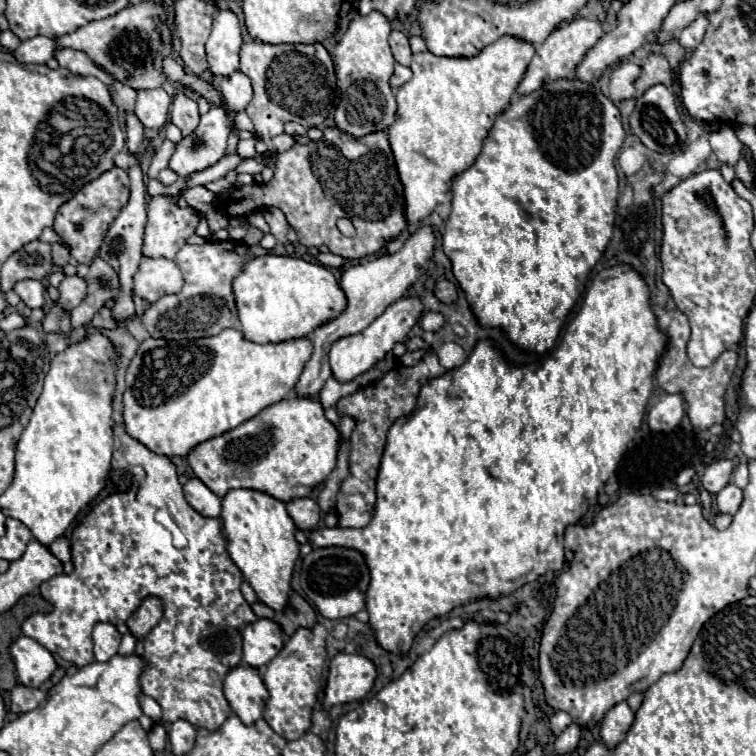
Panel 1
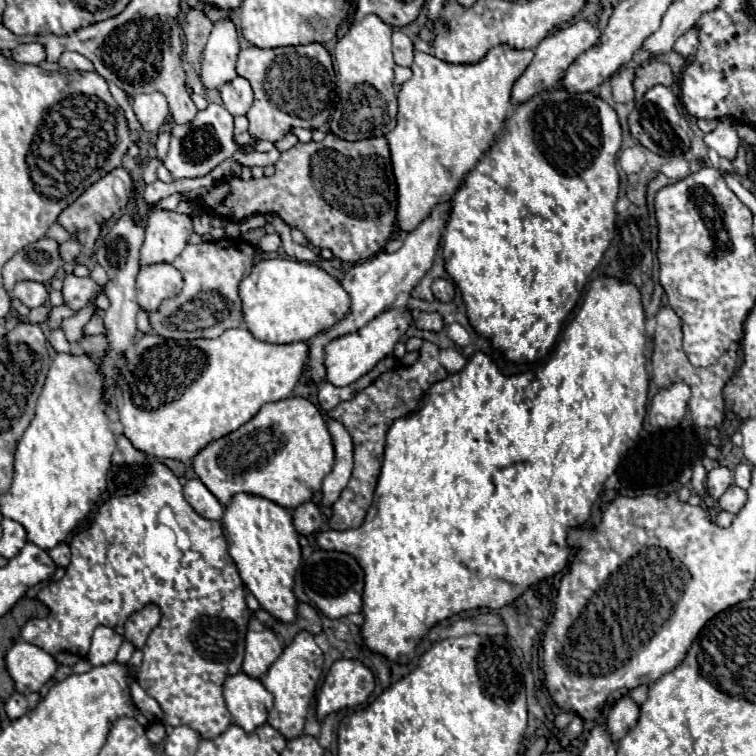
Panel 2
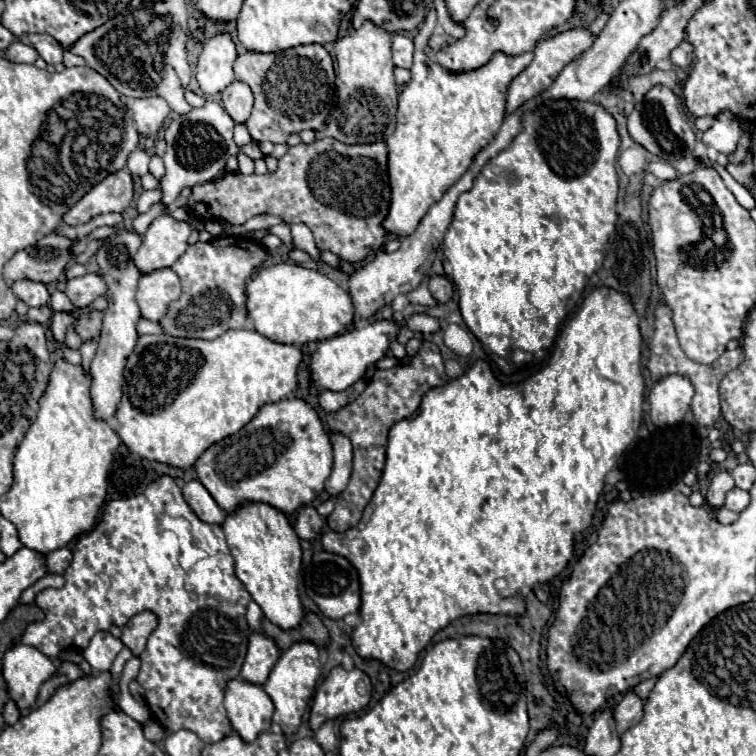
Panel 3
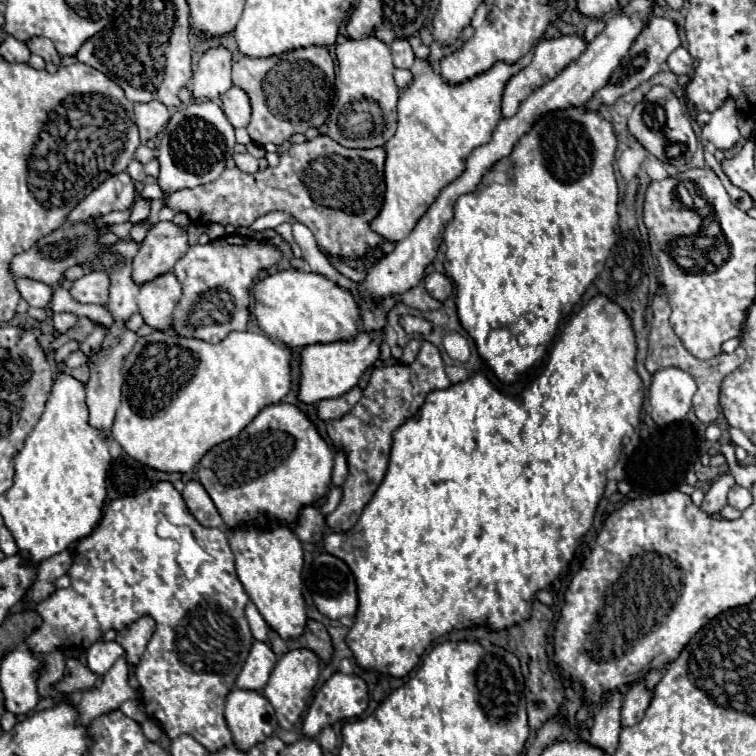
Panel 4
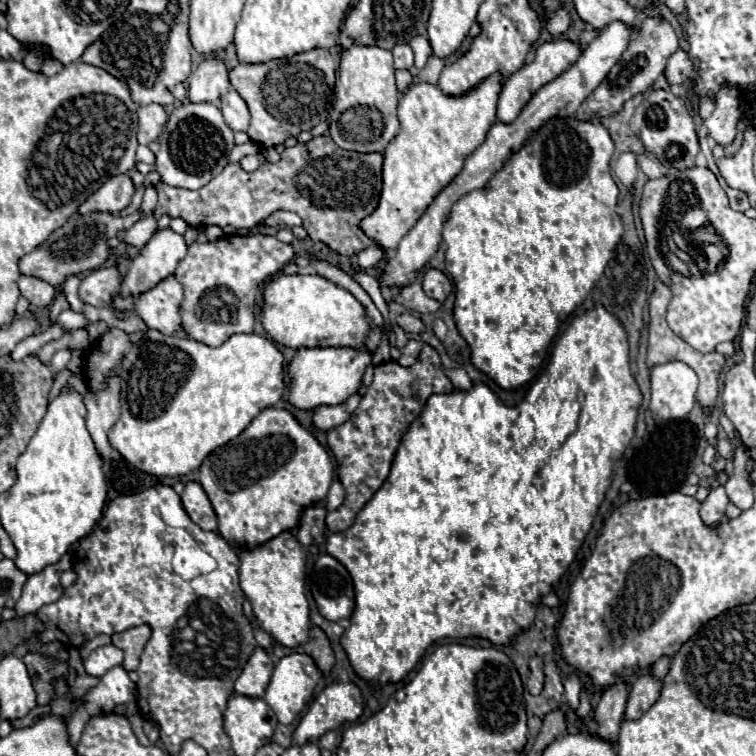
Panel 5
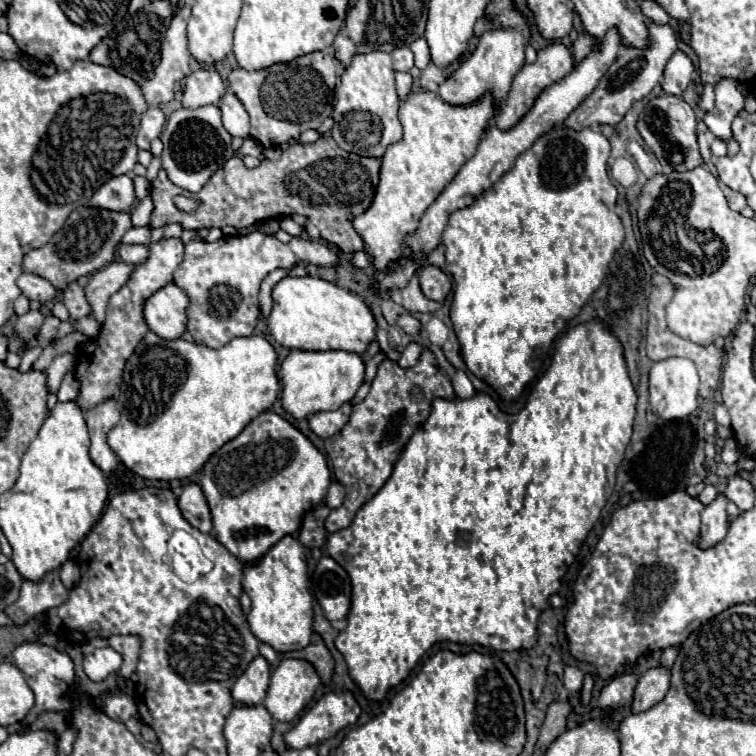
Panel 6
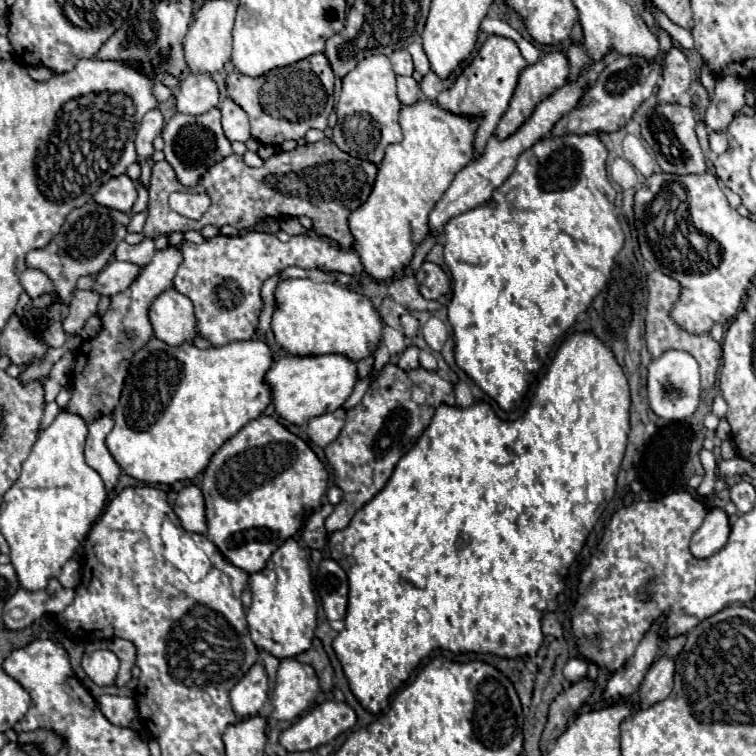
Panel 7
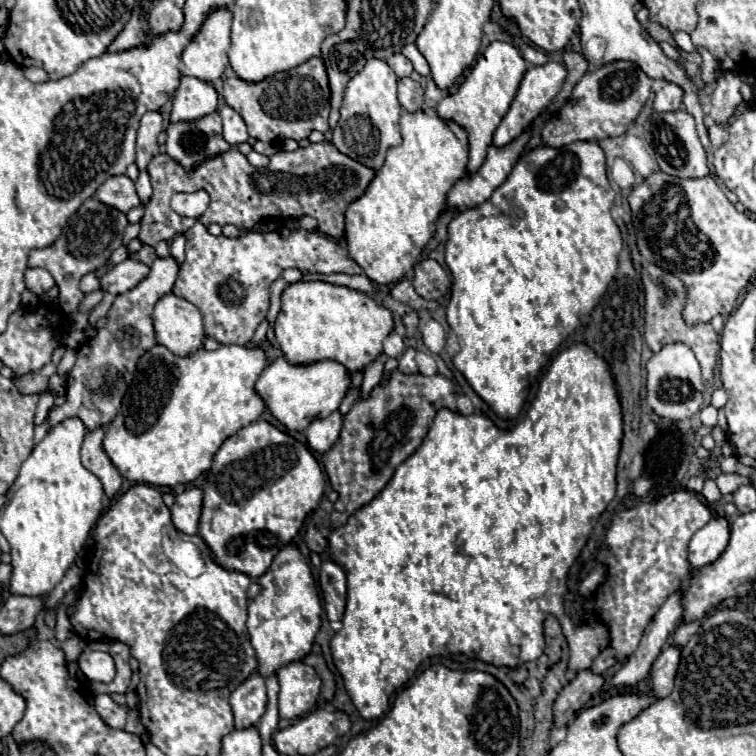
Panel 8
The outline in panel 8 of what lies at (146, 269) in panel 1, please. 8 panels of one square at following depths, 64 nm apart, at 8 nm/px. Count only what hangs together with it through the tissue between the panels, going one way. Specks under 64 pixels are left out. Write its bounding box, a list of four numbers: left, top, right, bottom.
[154,294,204,356]

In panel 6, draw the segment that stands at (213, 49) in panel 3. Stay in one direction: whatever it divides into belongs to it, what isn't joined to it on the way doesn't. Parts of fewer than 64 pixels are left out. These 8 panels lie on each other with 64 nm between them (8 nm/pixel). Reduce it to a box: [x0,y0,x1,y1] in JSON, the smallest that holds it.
[182,68,224,108]

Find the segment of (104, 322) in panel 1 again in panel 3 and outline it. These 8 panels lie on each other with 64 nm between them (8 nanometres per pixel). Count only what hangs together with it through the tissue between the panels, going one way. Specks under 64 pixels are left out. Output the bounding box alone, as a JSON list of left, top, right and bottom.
[74,310,104,340]

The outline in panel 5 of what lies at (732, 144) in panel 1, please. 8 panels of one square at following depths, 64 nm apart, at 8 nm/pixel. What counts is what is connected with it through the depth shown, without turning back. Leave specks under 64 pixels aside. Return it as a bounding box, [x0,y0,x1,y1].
[704,86,742,146]

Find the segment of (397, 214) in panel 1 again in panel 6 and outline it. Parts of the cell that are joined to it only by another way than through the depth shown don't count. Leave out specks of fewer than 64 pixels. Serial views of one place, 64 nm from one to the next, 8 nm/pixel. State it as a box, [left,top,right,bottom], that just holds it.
[150,136,380,254]

